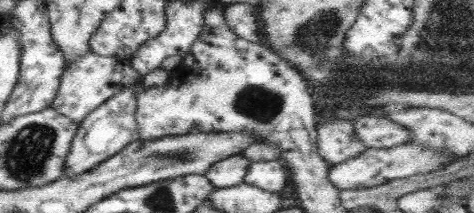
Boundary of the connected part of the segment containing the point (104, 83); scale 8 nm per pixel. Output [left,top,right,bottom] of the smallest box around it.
[50,50,140,124]

